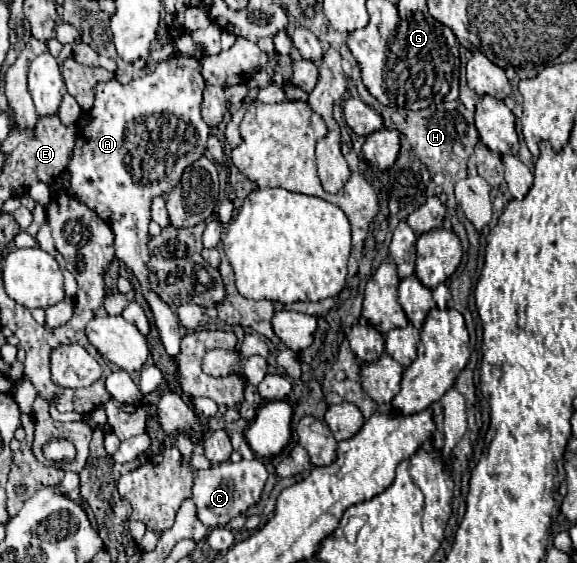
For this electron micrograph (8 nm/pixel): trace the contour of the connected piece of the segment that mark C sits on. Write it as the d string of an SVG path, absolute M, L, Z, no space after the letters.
M258 458L256 460L240 460L238 464L222 462L208 470L196 470L192 500L196 502L200 522L208 528L226 526L234 516L246 512L250 506L254 506L258 502L262 488L266 484L266 478L268 478L266 466Z

